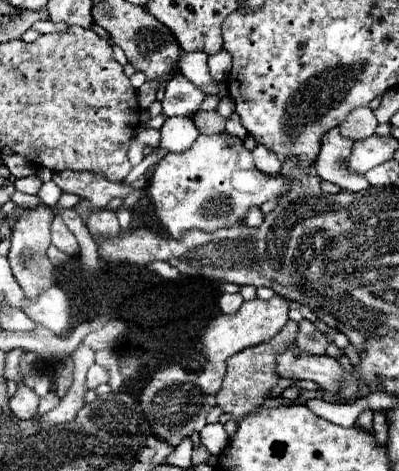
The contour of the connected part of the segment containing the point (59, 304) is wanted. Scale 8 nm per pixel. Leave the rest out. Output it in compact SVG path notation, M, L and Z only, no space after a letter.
M58 285L46 289L36 303L24 301L22 311L36 323L62 337L70 329L70 297Z

